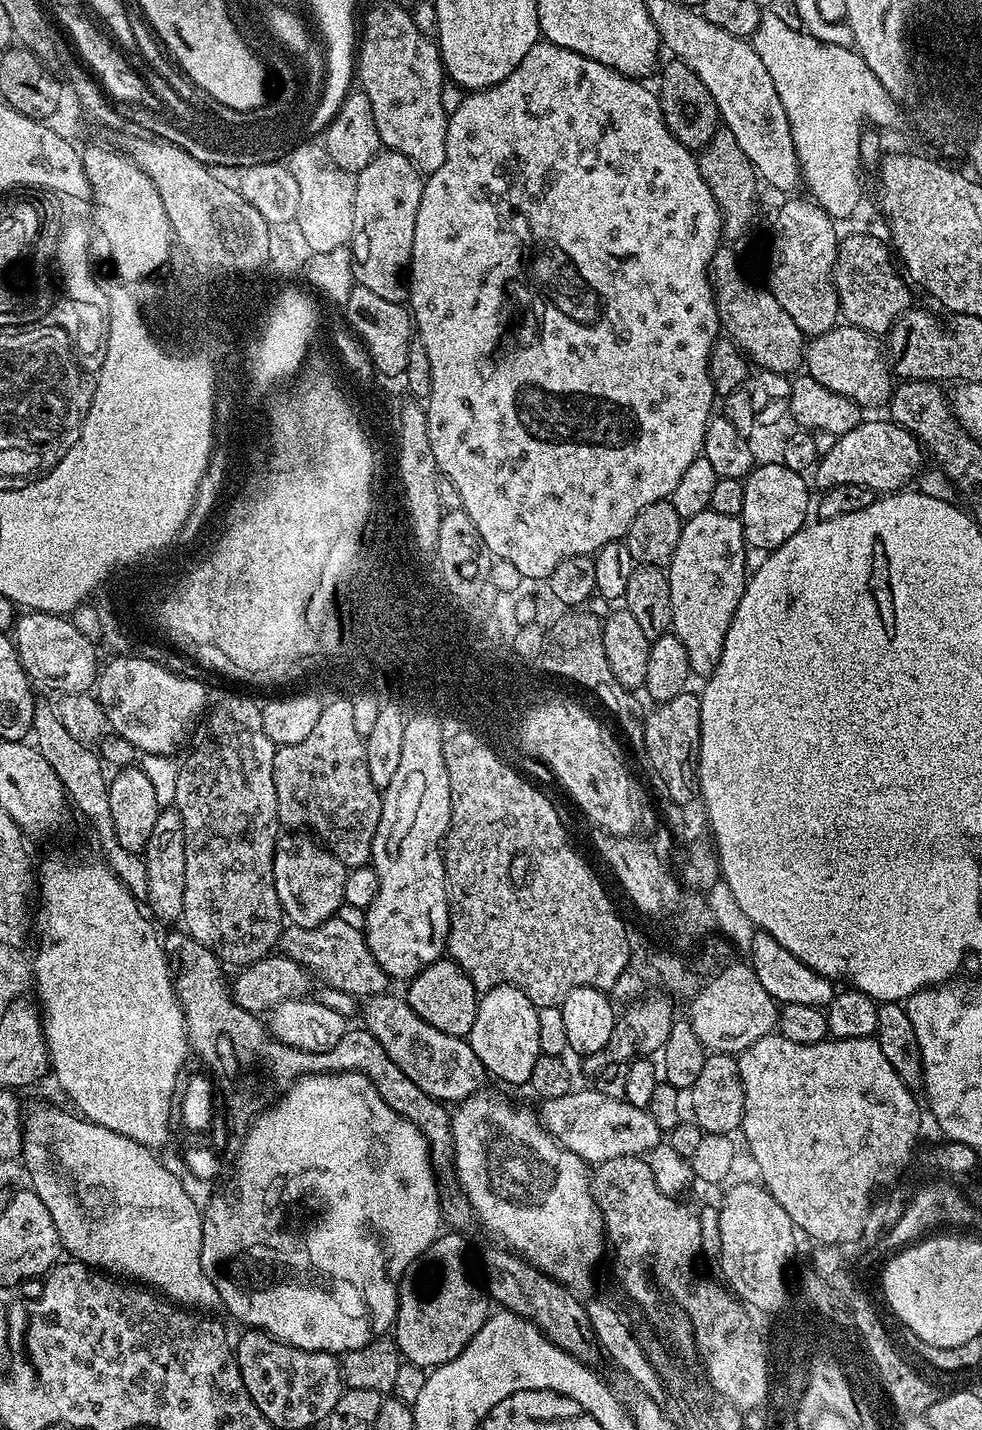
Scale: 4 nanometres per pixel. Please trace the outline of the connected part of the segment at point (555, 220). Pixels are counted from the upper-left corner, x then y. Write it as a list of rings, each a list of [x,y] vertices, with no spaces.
[[[547,42],[536,43],[530,54],[526,54],[526,58],[518,62],[510,78],[502,78],[502,82],[489,88],[469,91],[458,110],[449,115],[446,130],[446,162],[442,162],[438,170],[427,173],[422,190],[422,202],[418,202],[418,222],[414,222],[414,246],[410,271],[406,276],[406,300],[410,305],[410,315],[418,338],[426,346],[426,354],[430,354],[432,389],[426,401],[430,450],[434,450],[434,462],[443,479],[458,490],[460,508],[470,516],[493,557],[497,561],[510,562],[518,570],[518,574],[528,582],[547,581],[548,576],[554,574],[554,566],[558,566],[558,562],[566,558],[592,556],[602,546],[615,540],[624,540],[630,530],[630,522],[634,522],[638,510],[659,500],[669,499],[674,486],[678,486],[682,473],[689,468],[690,462],[694,462],[702,455],[706,426],[714,415],[714,393],[708,373],[708,359],[714,342],[721,335],[722,325],[710,283],[710,265],[717,255],[716,247],[719,246],[720,240],[722,241],[720,208],[715,202],[714,194],[710,192],[710,187],[699,174],[697,157],[689,149],[682,147],[674,138],[674,134],[670,134],[670,130],[664,125],[659,95],[653,89],[651,92],[644,84],[647,83],[631,76],[623,76],[610,66],[602,66],[602,62],[591,60],[582,54],[574,54],[574,50],[566,50],[562,46],[554,46]]]

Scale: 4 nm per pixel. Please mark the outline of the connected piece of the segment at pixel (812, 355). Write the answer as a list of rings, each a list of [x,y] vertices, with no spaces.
[[[847,322],[837,323],[836,327],[826,330],[821,336],[811,337],[804,349],[803,367],[807,375],[814,377],[826,390],[842,394],[855,404],[883,405],[892,395],[894,373],[886,359],[885,349],[875,335],[864,332]]]

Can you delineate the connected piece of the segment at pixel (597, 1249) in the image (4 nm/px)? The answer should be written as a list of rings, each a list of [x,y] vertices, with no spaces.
[[[481,1090],[470,1097],[466,1097],[455,1105],[452,1117],[452,1137],[454,1138],[454,1152],[452,1162],[456,1165],[456,1183],[461,1192],[470,1202],[472,1211],[478,1224],[481,1224],[492,1236],[497,1236],[499,1243],[503,1247],[513,1251],[517,1256],[522,1257],[526,1262],[530,1262],[539,1272],[544,1272],[565,1288],[572,1289],[577,1294],[584,1294],[584,1291],[592,1284],[592,1271],[596,1268],[596,1263],[600,1260],[600,1255],[606,1252],[606,1237],[604,1235],[604,1219],[600,1213],[600,1207],[596,1205],[596,1199],[592,1196],[592,1177],[590,1175],[590,1164],[572,1153],[569,1149],[563,1148],[558,1141],[550,1135],[547,1128],[540,1122],[539,1115],[528,1108],[515,1108],[508,1100],[503,1100],[500,1096],[495,1096],[489,1090]]]

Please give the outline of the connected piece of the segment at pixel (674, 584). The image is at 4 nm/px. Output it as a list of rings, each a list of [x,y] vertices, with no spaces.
[[[711,510],[683,521],[678,550],[666,569],[670,582],[671,631],[686,646],[693,677],[707,678],[722,658],[722,646],[744,593],[744,528],[739,519]]]

